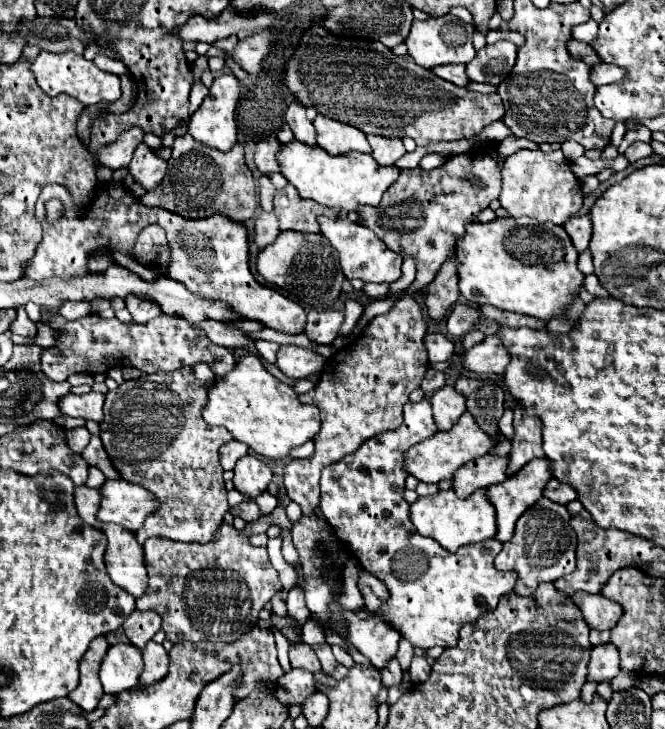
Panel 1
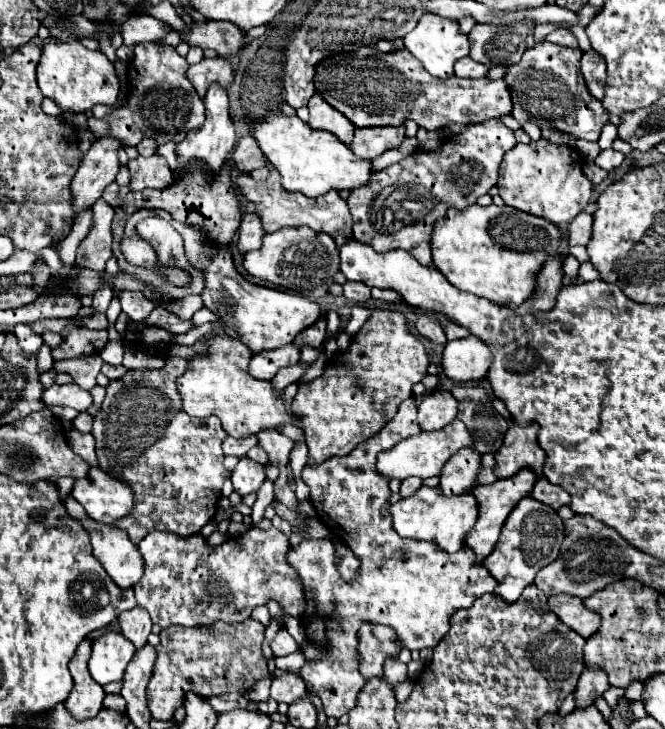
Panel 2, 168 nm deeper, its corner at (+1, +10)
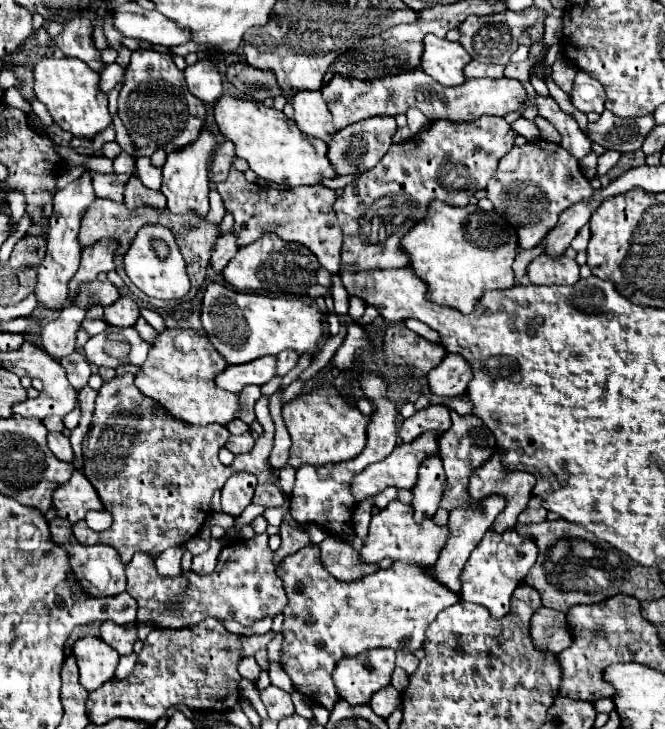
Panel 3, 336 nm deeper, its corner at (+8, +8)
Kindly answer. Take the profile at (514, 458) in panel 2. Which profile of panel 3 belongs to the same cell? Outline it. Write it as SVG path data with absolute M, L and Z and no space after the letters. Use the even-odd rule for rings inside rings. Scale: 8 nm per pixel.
M491 456L491 460L487 460L479 470L475 470L475 474L471 476L471 482L467 486L467 492L469 492L469 506L471 508L477 508L483 498L491 496L491 494L499 494L505 498L505 508L503 512L495 518L495 524L493 524L493 532L507 532L511 528L515 528L517 524L517 516L519 512L523 512L523 508L527 506L527 500L531 498L531 490L535 486L535 476L529 474L529 472L505 472L503 464L501 464L501 456Z

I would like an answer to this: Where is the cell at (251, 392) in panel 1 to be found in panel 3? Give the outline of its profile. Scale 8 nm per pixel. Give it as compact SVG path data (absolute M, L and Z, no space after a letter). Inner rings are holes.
M165 328L151 342L151 352L141 366L141 372L135 376L135 386L145 396L159 402L171 416L189 424L221 424L227 426L239 410L237 394L225 392L215 386L213 376L219 374L227 362L207 336L197 334L195 330Z

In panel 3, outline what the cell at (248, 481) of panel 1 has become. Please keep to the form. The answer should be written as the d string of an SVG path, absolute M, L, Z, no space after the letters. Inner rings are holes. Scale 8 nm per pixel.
M239 472L231 476L221 488L221 512L237 518L247 508L247 504L251 504L255 486L257 478L249 472Z

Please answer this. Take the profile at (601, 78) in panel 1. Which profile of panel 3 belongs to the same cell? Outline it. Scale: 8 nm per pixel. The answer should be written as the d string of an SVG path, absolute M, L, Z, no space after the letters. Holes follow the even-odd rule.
M577 70L577 78L571 92L571 102L577 110L585 114L589 112L601 114L605 110L605 88L599 80L591 78L587 72Z

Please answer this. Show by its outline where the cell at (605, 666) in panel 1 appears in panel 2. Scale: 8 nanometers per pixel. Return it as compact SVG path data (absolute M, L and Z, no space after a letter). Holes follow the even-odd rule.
M584 670L580 674L578 686L574 690L576 696L576 706L590 706L600 694L604 694L610 688L610 684L606 682L606 674L602 674L602 670Z

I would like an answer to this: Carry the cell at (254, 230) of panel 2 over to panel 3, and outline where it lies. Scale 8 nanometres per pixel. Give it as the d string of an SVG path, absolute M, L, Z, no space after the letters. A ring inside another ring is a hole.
M229 232L225 236L219 236L217 242L215 242L215 248L211 250L211 268L215 272L221 272L227 266L227 262L237 254L237 250L239 250L239 246L235 242L233 232Z

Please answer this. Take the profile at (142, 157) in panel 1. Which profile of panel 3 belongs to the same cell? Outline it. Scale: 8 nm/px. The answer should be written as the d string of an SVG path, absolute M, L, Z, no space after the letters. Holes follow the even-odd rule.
M133 176L125 186L125 204L129 210L137 210L141 204L147 204L151 208L165 208L165 196L161 192L145 188L143 182Z

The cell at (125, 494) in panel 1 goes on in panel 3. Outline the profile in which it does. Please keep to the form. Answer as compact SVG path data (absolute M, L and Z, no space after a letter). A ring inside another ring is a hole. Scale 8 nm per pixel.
M75 470L67 484L59 484L59 488L55 488L53 508L57 510L57 518L75 524L83 520L89 510L101 510L103 504L95 494L95 488L87 482L85 474Z

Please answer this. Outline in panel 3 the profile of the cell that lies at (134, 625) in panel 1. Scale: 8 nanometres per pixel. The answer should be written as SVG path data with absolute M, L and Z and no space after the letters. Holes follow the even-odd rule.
M103 622L101 624L101 634L99 638L115 648L119 654L131 654L133 652L133 642L137 640L137 626L127 624L127 626L117 626L113 622Z

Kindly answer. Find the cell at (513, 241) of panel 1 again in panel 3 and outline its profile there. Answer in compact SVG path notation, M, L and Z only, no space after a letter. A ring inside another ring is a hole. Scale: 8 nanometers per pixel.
M433 200L427 216L407 232L401 248L411 256L411 270L427 286L427 300L469 314L487 290L515 286L513 260L517 256L517 234L497 212L483 212L473 204L449 206Z

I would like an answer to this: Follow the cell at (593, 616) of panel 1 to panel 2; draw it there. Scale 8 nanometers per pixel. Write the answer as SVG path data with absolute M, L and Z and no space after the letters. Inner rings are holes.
M558 594L554 598L548 598L548 606L550 610L554 610L554 614L558 614L558 618L566 626L576 630L584 638L596 634L598 626L602 624L602 620L598 618L598 614L594 614L594 610L586 610L584 600L574 598L570 594Z

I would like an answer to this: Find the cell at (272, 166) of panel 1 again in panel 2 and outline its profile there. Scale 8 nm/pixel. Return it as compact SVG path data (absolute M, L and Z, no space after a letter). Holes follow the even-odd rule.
M246 136L238 142L238 146L232 152L232 162L242 172L252 172L256 168L262 168L268 164L268 158L262 154L258 142L254 136Z

